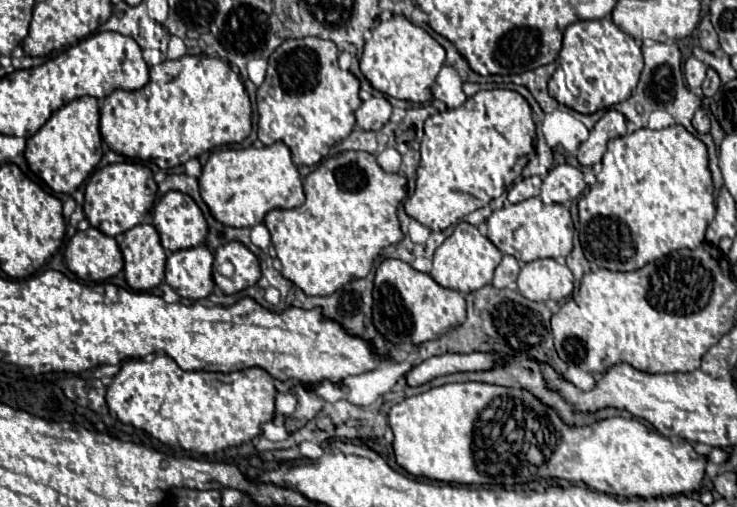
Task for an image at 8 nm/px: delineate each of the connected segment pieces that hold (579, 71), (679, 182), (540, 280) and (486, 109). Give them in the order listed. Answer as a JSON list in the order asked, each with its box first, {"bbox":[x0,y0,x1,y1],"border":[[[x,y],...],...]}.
[{"bbox":[559,19,643,113],"border":[[[611,19],[577,21],[565,29],[559,65],[567,77],[567,89],[575,97],[575,111],[595,113],[631,97],[643,71],[643,55],[635,39],[623,33]]]},{"bbox":[579,125,715,271],"border":[[[671,125],[659,131],[643,127],[631,135],[617,137],[607,145],[603,169],[595,185],[579,199],[579,241],[585,257],[591,263],[615,263],[599,265],[611,271],[635,271],[671,251],[683,247],[695,249],[705,241],[705,231],[715,217],[713,193],[707,147],[683,125]]]},{"bbox":[517,259,573,301],"border":[[[535,259],[521,267],[517,285],[529,301],[561,301],[573,291],[573,275],[567,265],[555,259]]]},{"bbox":[405,89,535,231],"border":[[[511,89],[479,91],[461,107],[435,113],[425,121],[416,187],[405,201],[405,211],[431,231],[443,231],[503,195],[533,151],[535,123],[525,97]]]}]

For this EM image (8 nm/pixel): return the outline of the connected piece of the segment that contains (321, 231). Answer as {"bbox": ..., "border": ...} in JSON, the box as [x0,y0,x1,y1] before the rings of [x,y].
{"bbox":[265,151,407,295],"border":[[[343,151],[325,159],[303,179],[303,187],[307,195],[305,203],[295,209],[269,211],[265,215],[265,225],[271,233],[277,257],[283,263],[281,273],[299,289],[303,289],[305,295],[331,295],[341,289],[341,285],[365,277],[371,271],[379,251],[403,239],[397,207],[407,197],[407,179],[399,173],[383,171],[371,153]]]}

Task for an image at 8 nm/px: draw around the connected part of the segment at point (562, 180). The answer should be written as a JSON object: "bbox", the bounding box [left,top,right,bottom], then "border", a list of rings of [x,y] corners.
{"bbox":[541,165,587,203],"border":[[[557,165],[553,167],[541,185],[541,201],[543,203],[567,203],[581,195],[587,187],[583,173],[573,165]]]}

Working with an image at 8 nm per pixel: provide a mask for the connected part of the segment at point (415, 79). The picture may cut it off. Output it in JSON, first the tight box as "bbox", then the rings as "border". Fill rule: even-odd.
{"bbox":[361,15,445,103],"border":[[[393,15],[391,19],[373,27],[361,55],[361,71],[375,89],[413,103],[431,101],[431,85],[435,83],[443,63],[445,49],[423,27],[413,25],[403,15]]]}

